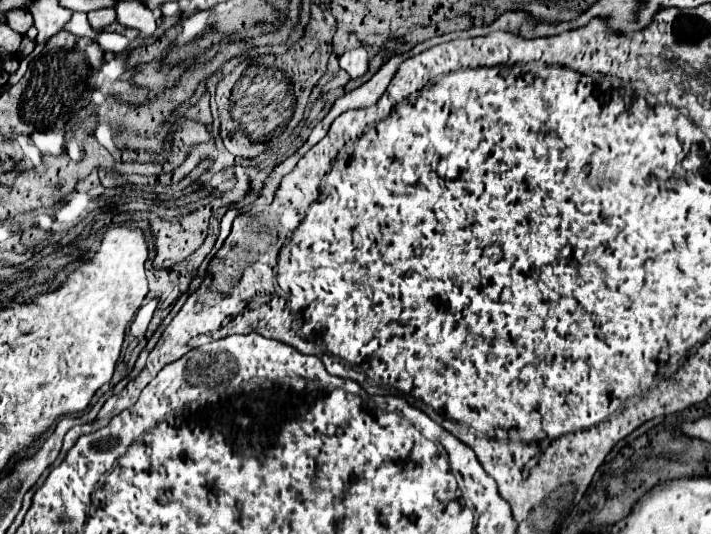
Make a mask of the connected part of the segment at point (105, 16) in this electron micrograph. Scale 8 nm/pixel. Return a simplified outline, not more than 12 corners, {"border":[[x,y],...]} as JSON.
{"border":[[97,9],[89,13],[95,33],[103,33],[115,21],[113,9]]}

